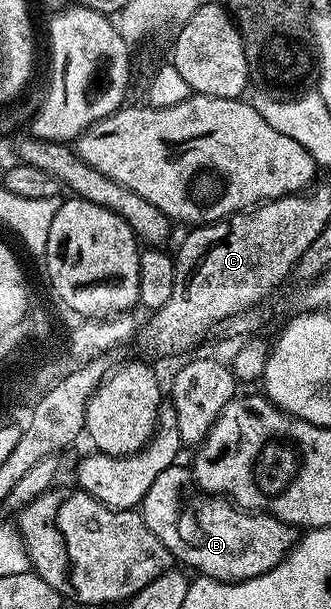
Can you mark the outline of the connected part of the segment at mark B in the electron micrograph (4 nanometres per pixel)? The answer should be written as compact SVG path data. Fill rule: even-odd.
M174 464L159 476L155 476L155 484L147 488L147 496L141 501L139 511L147 528L158 537L172 554L172 557L182 567L197 570L198 575L206 578L214 578L217 582L242 582L251 580L255 576L263 576L263 572L271 572L271 568L278 566L295 545L294 527L280 522L278 518L272 518L269 514L250 512L234 506L227 498L216 494L193 492L193 495L185 494L185 489L191 486L191 474L181 464Z

